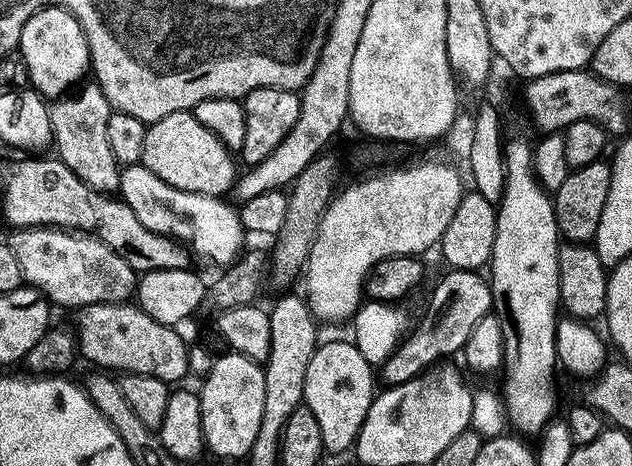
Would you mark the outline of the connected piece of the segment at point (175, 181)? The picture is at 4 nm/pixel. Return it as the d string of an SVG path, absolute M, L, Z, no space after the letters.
M190 110L173 112L165 120L154 123L147 131L142 165L149 168L165 184L190 194L204 194L210 198L223 198L235 189L241 170L235 167L236 155Z

